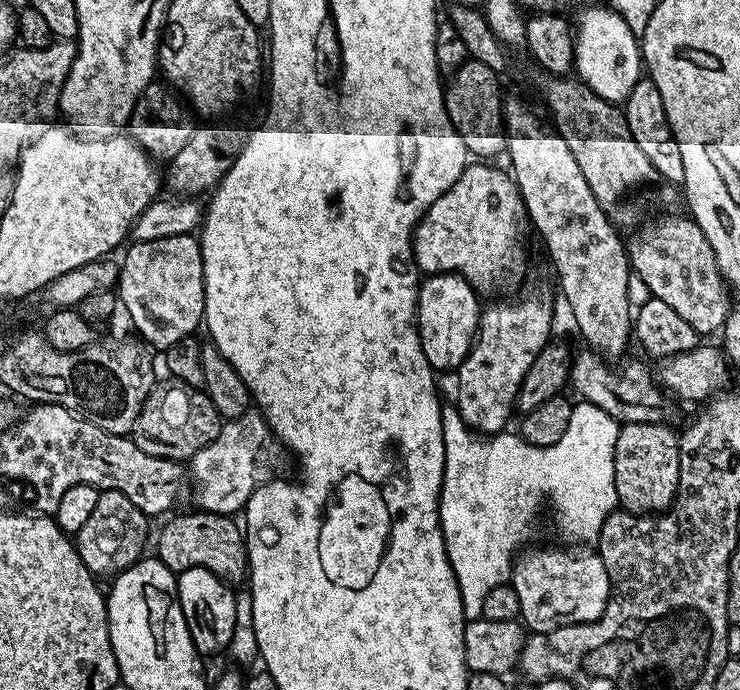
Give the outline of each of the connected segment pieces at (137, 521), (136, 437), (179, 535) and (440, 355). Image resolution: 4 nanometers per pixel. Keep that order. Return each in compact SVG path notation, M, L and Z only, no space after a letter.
M117 488L101 491L98 503L94 505L94 510L90 513L90 519L84 523L82 530L74 533L76 553L82 558L86 570L90 570L93 576L97 578L103 578L103 576L115 578L145 555L144 547L147 544L149 547L150 544L148 524L150 524L149 517L145 516L142 510L138 510L138 506L134 506L134 502L130 502L130 498L126 498L126 494L122 494Z
M179 382L167 383L153 387L134 422L130 439L138 446L138 450L146 450L146 454L151 456L188 462L194 454L198 454L198 450L218 438L222 417L218 410L214 410L214 402L210 402L201 389Z
M191 510L185 516L173 515L173 520L163 521L164 529L160 537L155 537L155 555L174 573L182 573L191 568L205 568L223 580L229 586L245 583L249 575L248 546L245 533L239 523L235 524L232 516L223 516L217 512Z
M439 272L436 276L425 275L421 279L416 293L416 332L420 335L426 362L437 373L455 373L468 356L480 326L482 304L476 299L476 289L455 272Z

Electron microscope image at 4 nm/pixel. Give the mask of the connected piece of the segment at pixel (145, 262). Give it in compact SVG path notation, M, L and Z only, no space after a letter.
M195 235L175 236L150 242L138 240L131 246L133 248L120 264L119 303L123 311L124 308L128 311L133 326L141 332L139 335L153 349L174 346L174 342L193 335L204 318L204 271L200 241Z

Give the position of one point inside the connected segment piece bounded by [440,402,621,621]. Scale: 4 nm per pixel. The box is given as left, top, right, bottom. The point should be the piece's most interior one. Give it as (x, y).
(493, 488)

